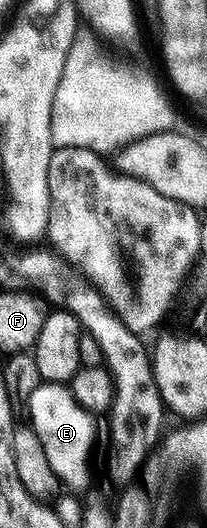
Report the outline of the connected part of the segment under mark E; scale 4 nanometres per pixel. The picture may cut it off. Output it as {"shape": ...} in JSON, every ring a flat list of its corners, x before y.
{"shape":[[39,383,32,390,28,407,30,407,29,427,33,428,34,433,40,438,40,446,44,446,44,458,48,458,48,466,52,466,59,481,65,487,67,484,70,488,89,489,92,484,90,483,90,447,94,444,95,417,78,405,76,398,70,393,66,384]]}

